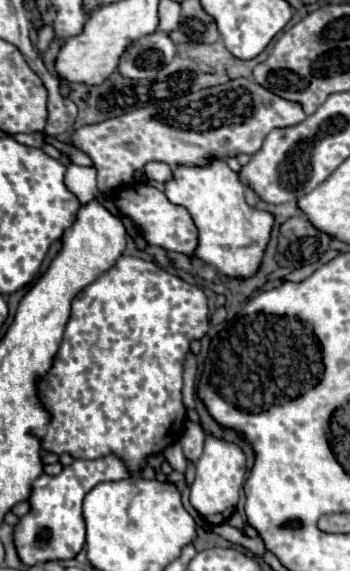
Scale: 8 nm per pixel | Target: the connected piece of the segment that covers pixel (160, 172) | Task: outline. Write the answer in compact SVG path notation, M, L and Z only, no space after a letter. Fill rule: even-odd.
M149 161L145 165L145 175L149 181L159 181L159 183L165 183L171 179L171 167L169 165L163 165L161 161Z

